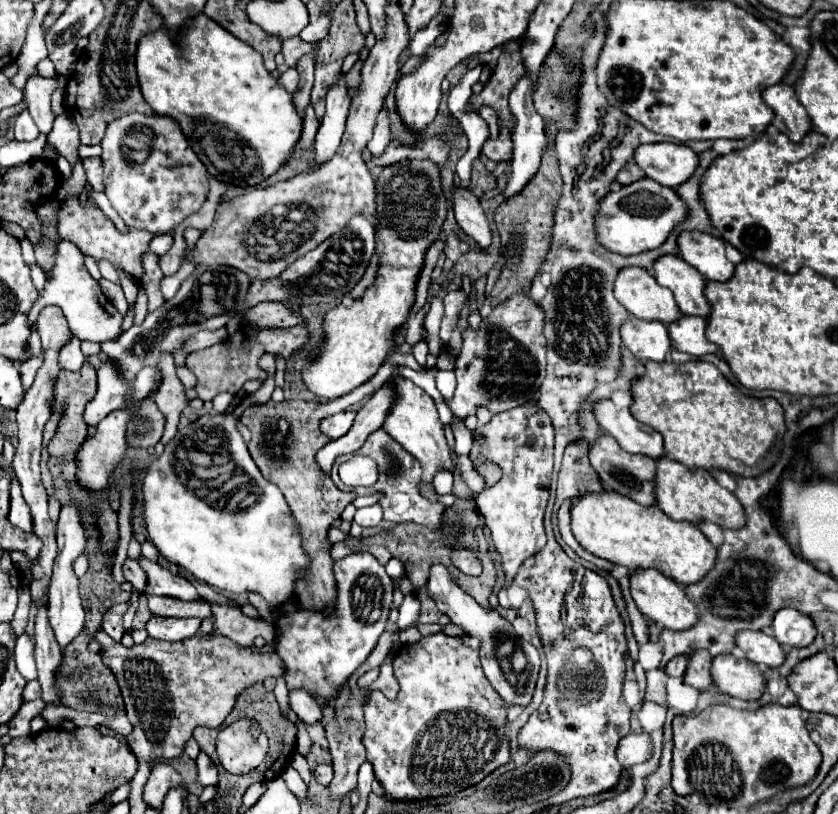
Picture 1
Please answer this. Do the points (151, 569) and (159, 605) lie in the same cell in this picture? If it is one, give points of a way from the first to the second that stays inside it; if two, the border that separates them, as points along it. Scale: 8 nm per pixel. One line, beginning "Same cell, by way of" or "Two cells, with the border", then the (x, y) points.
Two cells, with the border (147, 596), (169, 596), (170, 598), (176, 598), (176, 600), (182, 600), (182, 602), (203, 601)

